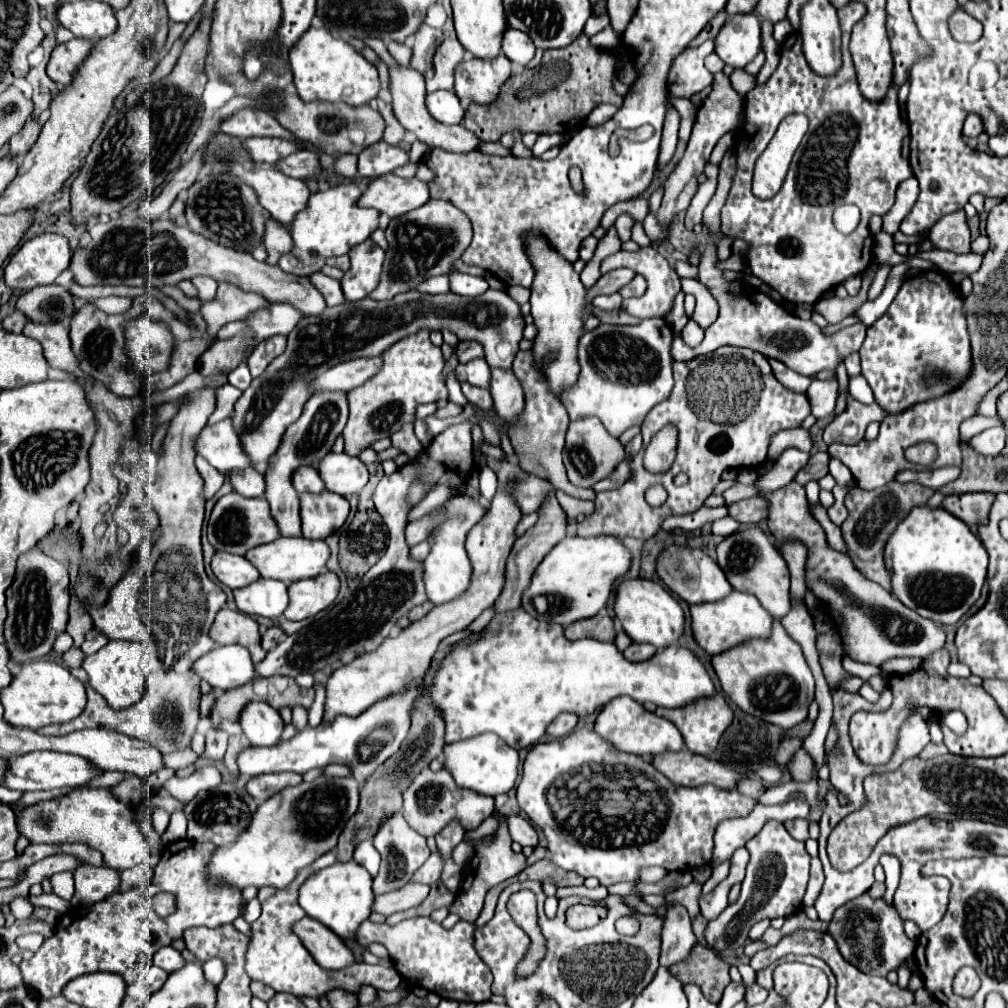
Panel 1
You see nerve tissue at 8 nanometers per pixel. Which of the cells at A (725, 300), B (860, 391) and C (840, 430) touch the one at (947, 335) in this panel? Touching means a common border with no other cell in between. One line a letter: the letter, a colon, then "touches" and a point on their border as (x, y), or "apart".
A: touches (863, 340)
B: touches (869, 387)
C: touches (882, 407)

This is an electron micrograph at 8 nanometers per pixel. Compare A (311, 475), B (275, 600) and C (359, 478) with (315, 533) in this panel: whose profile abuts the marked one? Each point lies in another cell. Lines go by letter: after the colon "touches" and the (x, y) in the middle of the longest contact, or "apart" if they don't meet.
A: touches (311, 492)
B: apart
C: touches (339, 494)

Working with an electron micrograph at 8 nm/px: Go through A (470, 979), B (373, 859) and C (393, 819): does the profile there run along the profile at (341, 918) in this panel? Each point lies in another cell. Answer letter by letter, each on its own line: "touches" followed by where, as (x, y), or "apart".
A: touches (358, 927)
B: touches (363, 867)
C: touches (372, 887)

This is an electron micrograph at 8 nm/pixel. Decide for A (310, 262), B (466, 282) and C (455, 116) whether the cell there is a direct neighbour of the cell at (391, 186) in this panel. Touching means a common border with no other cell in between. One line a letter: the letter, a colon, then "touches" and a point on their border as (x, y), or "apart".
A: touches (363, 206)
B: apart
C: apart

